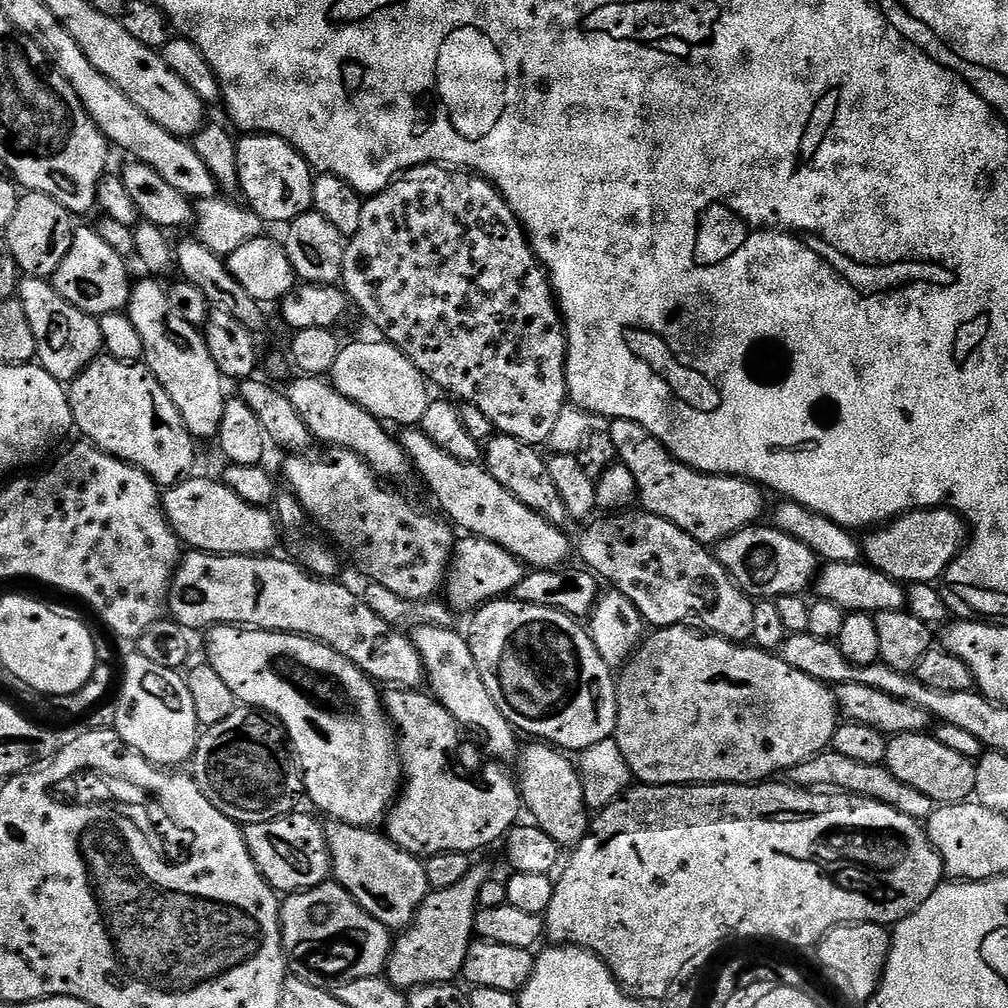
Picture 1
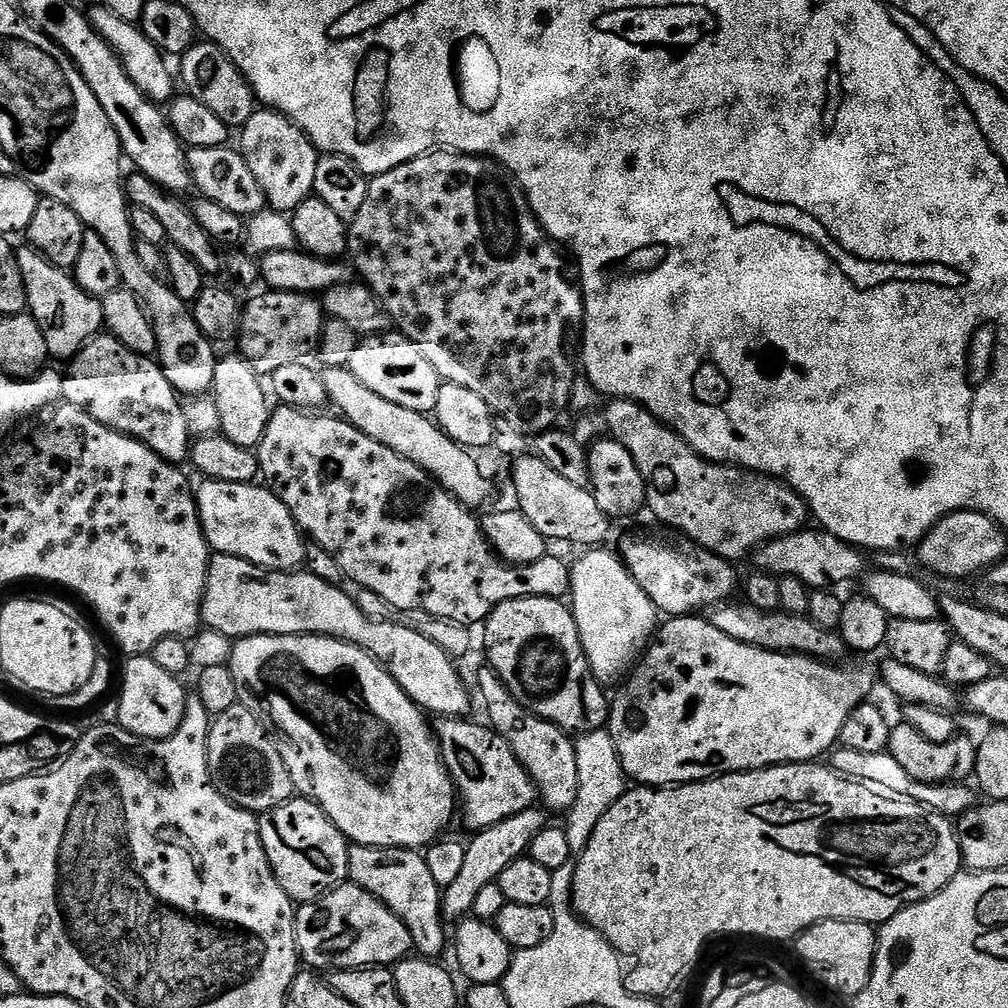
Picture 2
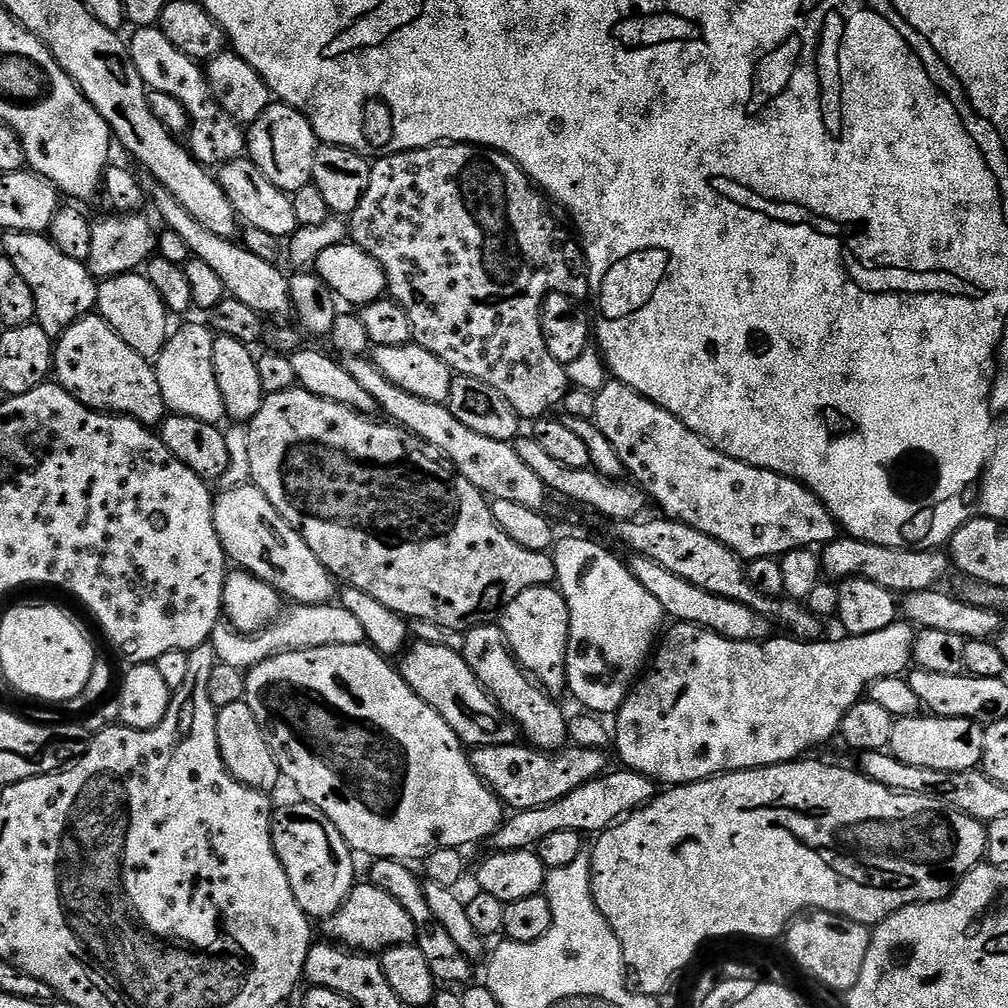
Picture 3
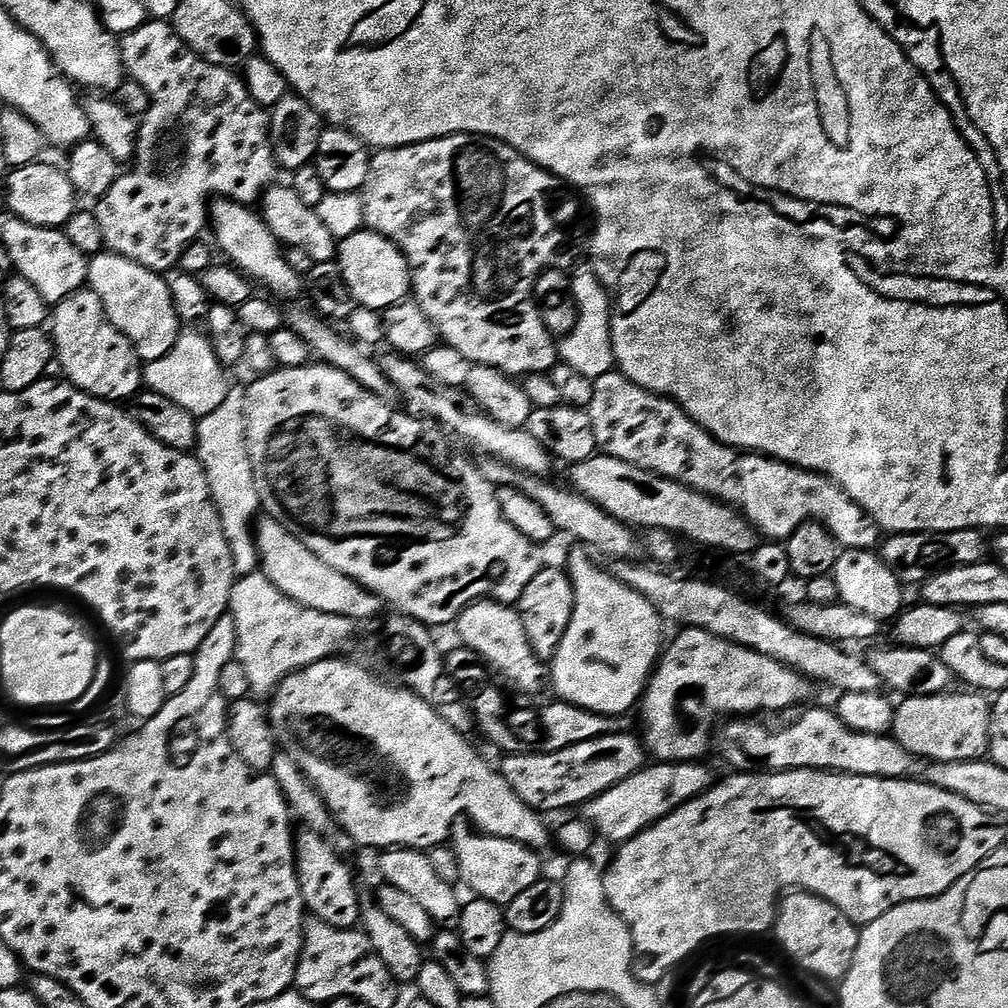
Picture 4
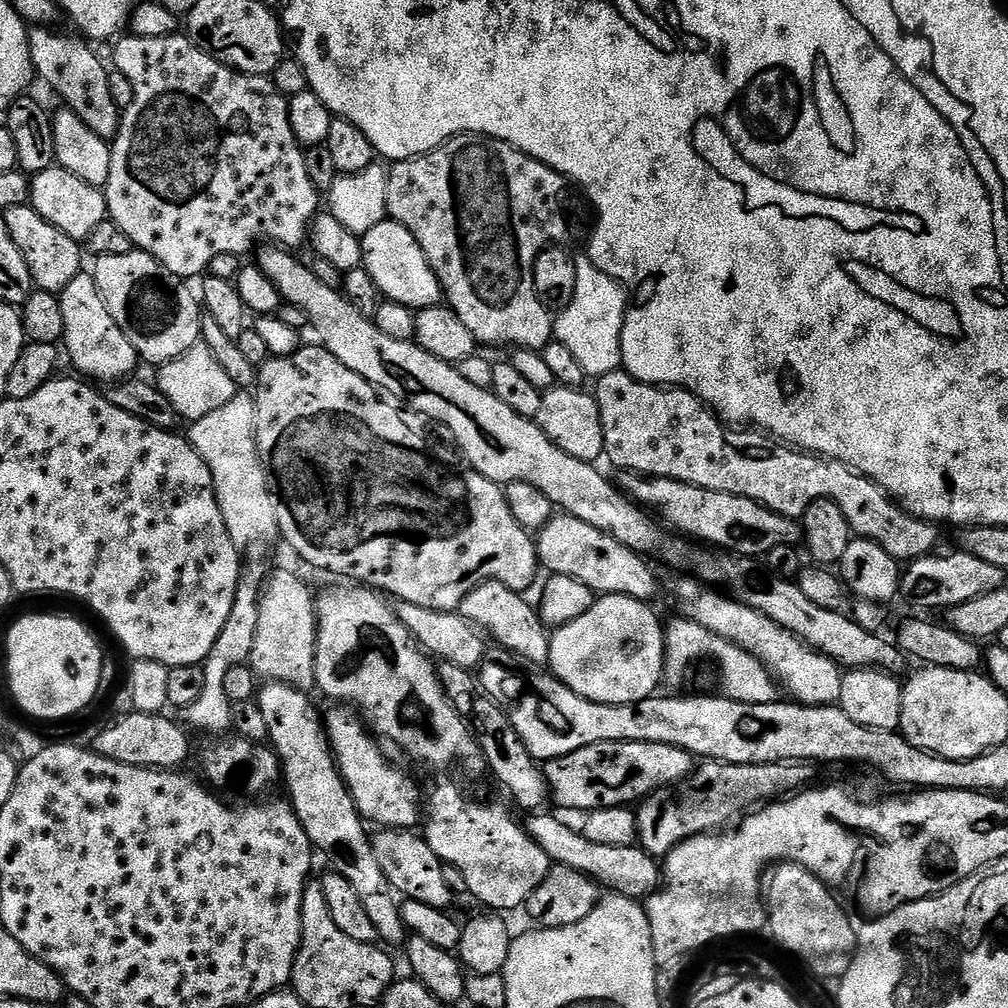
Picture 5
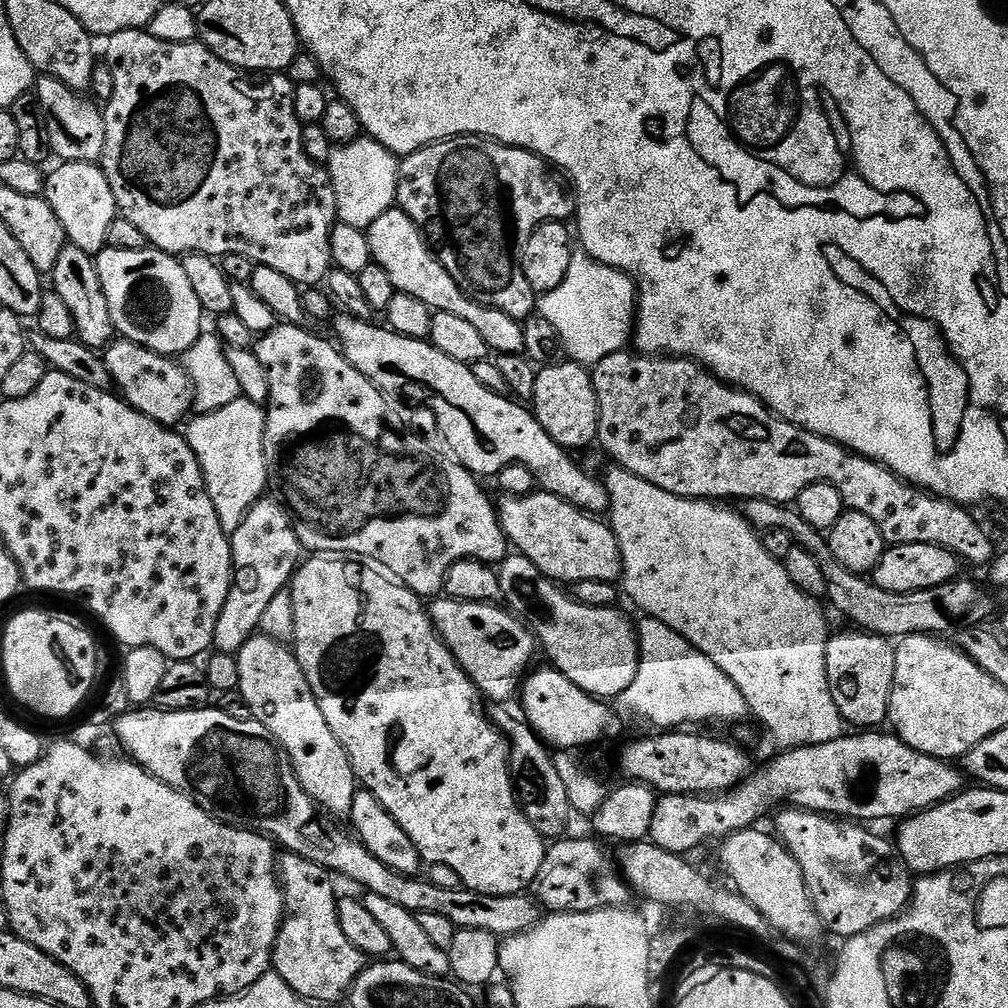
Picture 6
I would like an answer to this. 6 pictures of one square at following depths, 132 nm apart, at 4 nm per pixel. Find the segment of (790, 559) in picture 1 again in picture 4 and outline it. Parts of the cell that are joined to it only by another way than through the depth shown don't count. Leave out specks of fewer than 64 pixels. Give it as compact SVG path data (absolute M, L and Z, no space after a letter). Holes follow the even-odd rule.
M979 528L949 532L897 532L879 545L878 555L901 584L919 586L947 568L985 563L990 556L990 544L987 539L984 541L984 536L985 533Z

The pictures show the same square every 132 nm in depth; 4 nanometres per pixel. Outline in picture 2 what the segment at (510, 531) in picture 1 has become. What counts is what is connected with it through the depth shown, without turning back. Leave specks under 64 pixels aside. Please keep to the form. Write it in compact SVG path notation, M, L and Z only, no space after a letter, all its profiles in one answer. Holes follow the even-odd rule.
M324 368L322 375L326 394L331 407L349 424L354 425L366 438L374 438L374 442L382 442L382 446L390 446L394 454L402 454L414 466L422 466L434 479L444 487L458 502L466 507L479 510L488 500L492 488L486 477L480 473L480 464L473 453L455 444L440 427L436 425L431 415L418 410L406 410L406 406L397 406L394 402L374 394L374 390L362 386L358 378L349 368Z

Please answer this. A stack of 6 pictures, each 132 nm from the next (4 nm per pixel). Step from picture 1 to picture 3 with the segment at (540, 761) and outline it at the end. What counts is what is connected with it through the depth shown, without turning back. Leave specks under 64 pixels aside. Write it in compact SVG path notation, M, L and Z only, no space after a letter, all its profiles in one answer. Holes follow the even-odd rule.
M499 623L478 624L468 629L463 635L465 638L462 651L464 660L470 666L470 670L474 670L480 685L491 694L492 699L500 705L500 709L518 725L523 739L531 747L542 752L563 749L569 743L569 717L552 701L555 699L520 667L520 663L512 655L508 640L504 637L504 631L500 629Z

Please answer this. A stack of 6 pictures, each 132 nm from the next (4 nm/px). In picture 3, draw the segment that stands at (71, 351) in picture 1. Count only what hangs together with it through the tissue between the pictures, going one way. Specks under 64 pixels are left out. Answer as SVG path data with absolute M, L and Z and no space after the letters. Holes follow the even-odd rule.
M5 231L3 236L3 255L8 256L22 278L26 278L34 293L35 323L40 324L48 336L58 338L71 324L96 308L100 284L85 261L70 258L58 250L58 246L54 246L54 242L43 232Z

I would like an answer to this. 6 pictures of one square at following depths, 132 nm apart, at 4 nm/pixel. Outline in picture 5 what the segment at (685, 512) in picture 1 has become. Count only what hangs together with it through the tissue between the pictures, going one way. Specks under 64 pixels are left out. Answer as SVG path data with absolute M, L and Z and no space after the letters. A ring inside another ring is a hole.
M623 370L607 372L595 384L594 395L604 439L604 456L612 459L617 464L617 469L674 479L710 490L722 490L726 494L738 494L778 514L793 518L799 517L811 500L829 500L834 502L834 506L838 506L838 510L842 510L849 529L859 539L882 546L882 550L886 550L886 554L893 556L897 562L907 562L933 551L932 546L937 542L939 530L941 531L933 521L911 516L870 478L842 462L797 450L783 442L777 442L759 430L731 432L730 429L723 428L728 426L722 423L721 417L707 404L703 404L693 392L687 392L684 388L643 384Z

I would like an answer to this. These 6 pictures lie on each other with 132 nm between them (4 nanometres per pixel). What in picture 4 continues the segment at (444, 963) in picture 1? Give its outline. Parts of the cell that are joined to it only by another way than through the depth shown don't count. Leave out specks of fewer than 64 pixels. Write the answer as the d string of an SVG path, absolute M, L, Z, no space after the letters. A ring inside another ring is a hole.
M684 760L680 764L652 762L640 768L630 778L602 790L594 798L582 805L582 818L596 832L601 841L609 840L612 846L619 846L634 838L642 830L651 828L666 814L678 810L695 796L701 796L714 783L714 775L707 768L707 763Z

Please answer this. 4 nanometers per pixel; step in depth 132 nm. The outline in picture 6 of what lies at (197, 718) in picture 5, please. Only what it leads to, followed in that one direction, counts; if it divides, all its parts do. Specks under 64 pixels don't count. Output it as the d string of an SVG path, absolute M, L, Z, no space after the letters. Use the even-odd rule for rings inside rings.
M261 498L252 505L246 518L238 526L238 530L230 533L232 541L232 585L226 598L226 606L222 606L222 614L218 614L218 626L214 626L212 648L216 652L237 653L257 629L271 599L291 585L292 575L302 563L300 540L296 537L296 526L285 505L279 499Z

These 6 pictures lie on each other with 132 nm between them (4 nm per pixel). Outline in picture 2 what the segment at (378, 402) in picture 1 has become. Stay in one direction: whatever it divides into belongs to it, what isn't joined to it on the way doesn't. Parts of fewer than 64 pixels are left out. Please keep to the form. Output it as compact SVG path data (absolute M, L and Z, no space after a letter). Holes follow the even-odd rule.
M389 330L379 332L377 336L365 336L359 341L350 358L348 366L362 382L362 386L374 390L381 398L394 402L397 406L406 406L406 410L418 410L425 414L436 411L438 402L438 390L441 386L438 370L422 355L422 350L410 342L401 332Z

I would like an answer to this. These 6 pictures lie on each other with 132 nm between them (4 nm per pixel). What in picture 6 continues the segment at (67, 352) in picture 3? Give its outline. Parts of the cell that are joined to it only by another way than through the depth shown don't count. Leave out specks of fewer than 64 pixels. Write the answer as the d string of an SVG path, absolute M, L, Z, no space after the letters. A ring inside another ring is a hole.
M65 243L62 254L58 254L56 269L50 274L50 280L51 287L62 298L62 302L66 302L66 307L74 318L75 339L81 340L88 348L97 350L107 348L114 339L114 329L110 318L110 306L106 302L106 294L98 278L93 253L78 250L78 246Z

